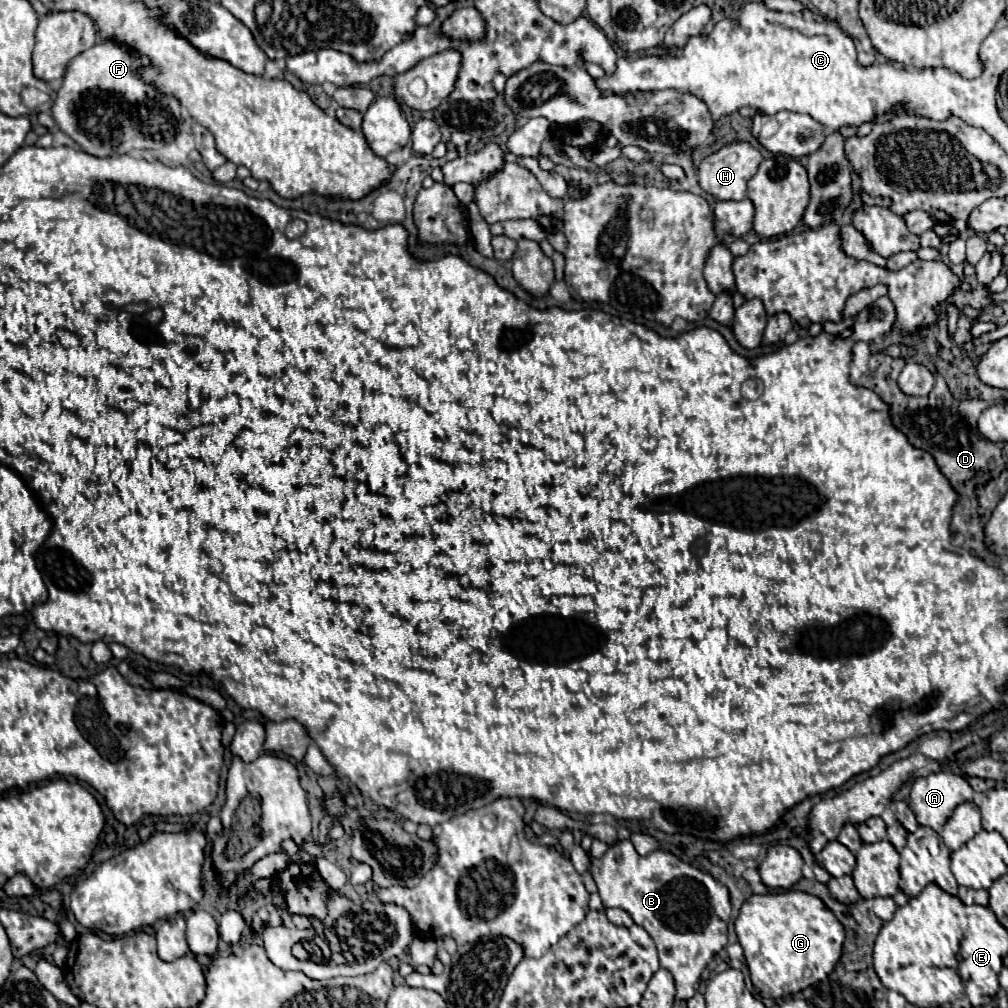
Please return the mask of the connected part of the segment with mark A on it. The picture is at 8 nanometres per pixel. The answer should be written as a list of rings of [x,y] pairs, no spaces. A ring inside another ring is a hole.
[[[933,772],[929,776],[915,778],[907,804],[919,826],[929,826],[935,832],[941,832],[953,810],[971,798],[973,790],[963,776],[953,772]]]

